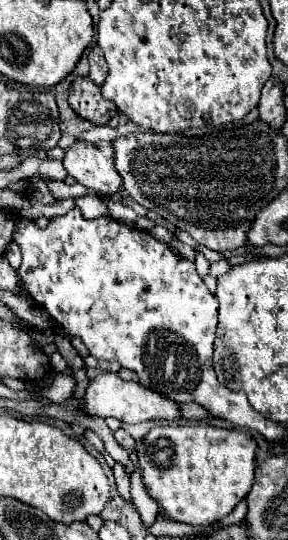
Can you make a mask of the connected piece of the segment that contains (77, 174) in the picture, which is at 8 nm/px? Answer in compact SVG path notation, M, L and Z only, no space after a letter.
M74 142L66 150L64 168L78 184L102 194L104 198L110 198L122 186L114 162L90 142Z

